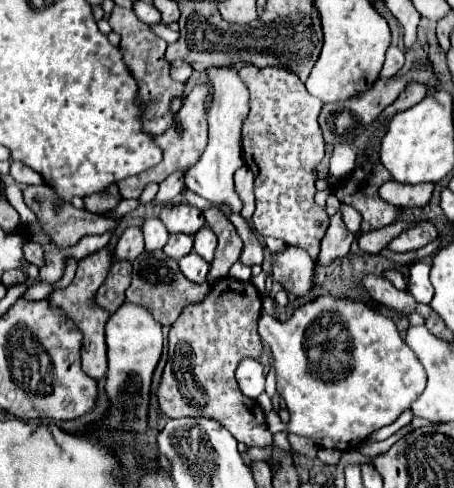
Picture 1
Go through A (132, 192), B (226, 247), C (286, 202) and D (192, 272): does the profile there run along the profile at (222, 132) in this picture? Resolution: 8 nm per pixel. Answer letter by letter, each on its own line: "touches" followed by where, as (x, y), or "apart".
A: touches (207, 139)
B: touches (221, 212)
C: touches (246, 115)
D: apart

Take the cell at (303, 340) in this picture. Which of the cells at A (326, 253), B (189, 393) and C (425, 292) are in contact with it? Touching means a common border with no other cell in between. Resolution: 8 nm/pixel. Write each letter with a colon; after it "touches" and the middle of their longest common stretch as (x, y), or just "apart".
A: apart
B: touches (258, 331)
C: apart

